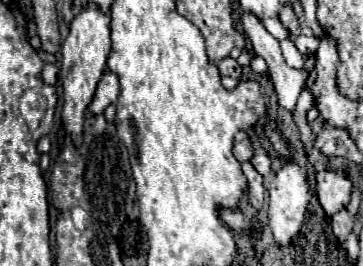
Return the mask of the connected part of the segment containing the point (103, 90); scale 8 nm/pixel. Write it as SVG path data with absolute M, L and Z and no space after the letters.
M104 72L102 78L100 78L100 82L98 82L94 100L92 100L92 104L90 104L88 108L90 108L90 112L94 112L94 114L102 114L106 106L116 104L116 98L118 98L118 96L120 96L120 82L118 82L116 74Z

